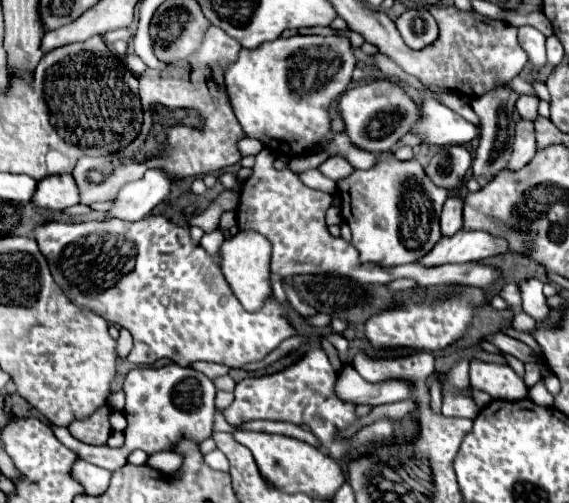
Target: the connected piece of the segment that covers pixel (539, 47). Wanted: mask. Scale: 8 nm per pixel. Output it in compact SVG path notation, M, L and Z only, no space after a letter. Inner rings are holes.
M526 25L518 29L518 41L528 55L528 61L534 65L536 71L540 71L546 65L546 47L544 47L546 37L538 29Z

